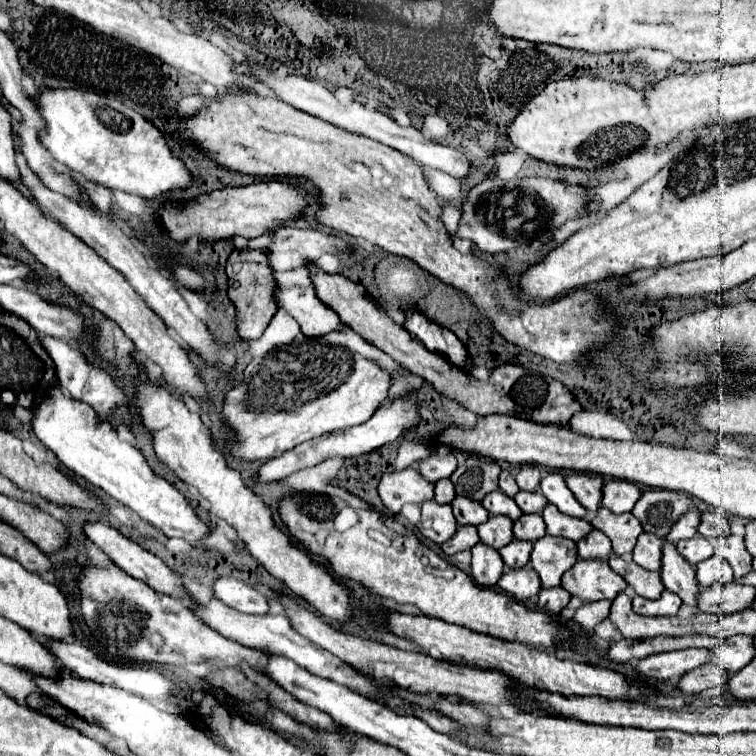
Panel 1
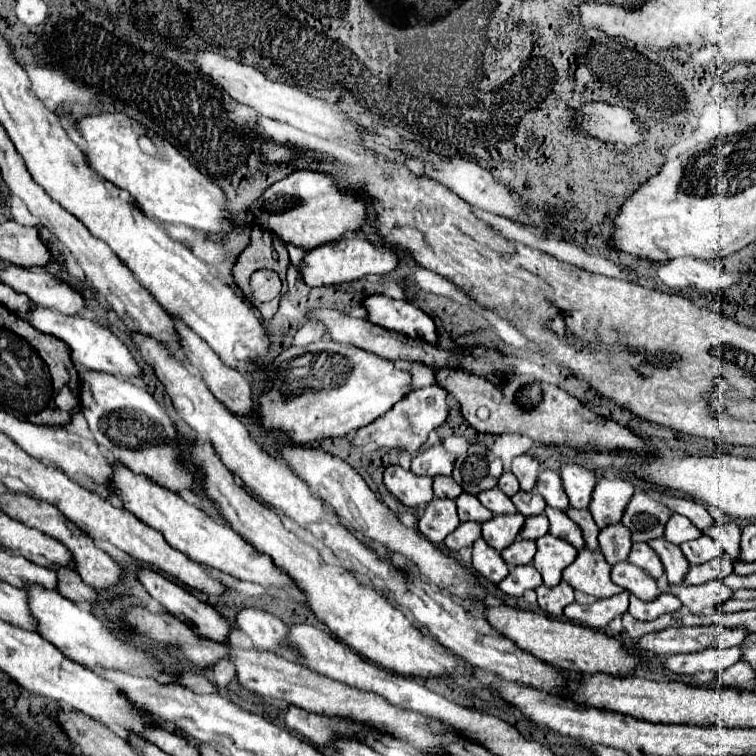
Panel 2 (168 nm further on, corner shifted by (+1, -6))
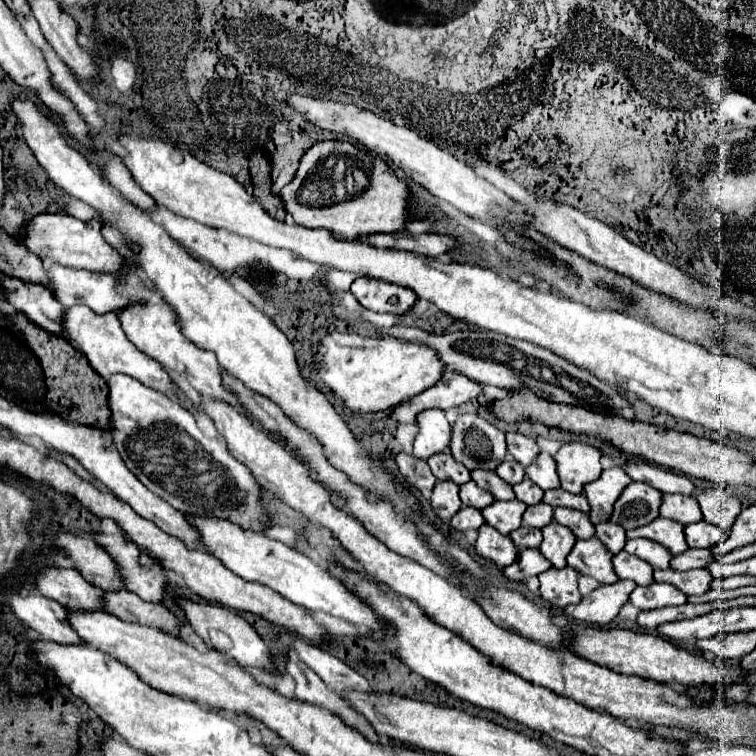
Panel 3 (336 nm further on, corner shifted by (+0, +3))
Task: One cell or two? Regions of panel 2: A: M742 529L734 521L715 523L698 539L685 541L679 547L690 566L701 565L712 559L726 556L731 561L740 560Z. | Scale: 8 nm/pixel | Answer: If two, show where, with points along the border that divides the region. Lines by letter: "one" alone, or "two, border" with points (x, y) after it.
A: two, border (706, 535), (710, 536), (722, 548), (724, 555)

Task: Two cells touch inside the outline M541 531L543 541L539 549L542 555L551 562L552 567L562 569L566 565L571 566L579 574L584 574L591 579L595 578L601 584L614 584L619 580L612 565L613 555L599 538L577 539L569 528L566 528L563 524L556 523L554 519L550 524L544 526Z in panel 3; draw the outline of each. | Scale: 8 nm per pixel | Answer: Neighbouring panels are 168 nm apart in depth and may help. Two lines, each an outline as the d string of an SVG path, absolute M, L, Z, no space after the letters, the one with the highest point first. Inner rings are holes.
M552 522L541 529L543 535L542 545L539 546L540 552L552 564L554 568L565 568L567 557L570 554L574 543L577 542L576 536L572 534L569 528L563 524Z
M597 537L577 539L567 557L567 566L579 574L596 579L601 584L614 584L619 580L612 565L613 555Z

